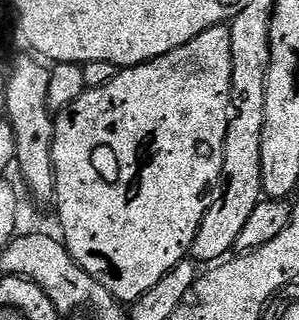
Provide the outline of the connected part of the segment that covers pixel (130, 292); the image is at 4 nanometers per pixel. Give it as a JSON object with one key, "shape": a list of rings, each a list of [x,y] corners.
{"shape":[[[223,24],[208,28],[208,32],[200,32],[188,44],[176,48],[151,62],[141,62],[139,66],[127,66],[119,69],[118,74],[108,84],[100,88],[88,88],[67,110],[61,111],[53,119],[54,143],[51,148],[51,160],[54,165],[54,182],[56,207],[58,206],[58,222],[62,225],[61,241],[71,256],[92,276],[92,280],[100,283],[113,298],[123,304],[132,304],[144,292],[148,292],[168,272],[176,268],[187,255],[190,246],[196,240],[196,232],[204,220],[208,202],[207,195],[222,180],[224,164],[224,140],[228,132],[228,108],[230,107],[230,81],[232,80],[232,36],[229,25]]]}

